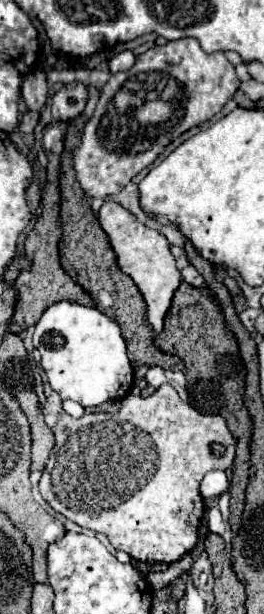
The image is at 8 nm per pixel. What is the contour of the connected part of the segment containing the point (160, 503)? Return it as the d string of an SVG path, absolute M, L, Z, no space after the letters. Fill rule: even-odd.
M44 381L44 403L42 403L42 413L44 413L44 419L46 419L46 425L54 431L54 437L56 437L56 445L52 449L52 455L42 471L42 479L40 479L40 493L42 493L42 499L60 515L68 517L70 521L74 521L76 525L84 527L84 529L92 529L92 531L98 531L98 533L104 533L112 547L118 549L118 551L124 551L128 553L132 559L136 561L144 561L144 563L158 563L158 561L164 561L164 563L174 563L178 561L182 555L186 555L194 545L196 545L196 539L198 539L198 525L200 525L200 519L202 519L202 513L204 513L204 503L202 503L202 497L200 497L200 491L198 491L198 485L200 485L200 479L202 475L206 475L208 471L212 469L228 469L232 465L232 461L235 458L236 443L234 443L234 437L230 435L230 431L226 433L226 423L220 415L204 415L204 413L198 413L192 405L184 403L178 393L174 391L174 387L170 387L168 383L164 383L160 389L156 389L154 395L150 397L136 397L136 395L128 395L126 399L122 399L122 407L118 413L110 415L110 413L90 413L90 415L84 415L82 419L74 419L70 417L64 409L62 409L62 401L60 397L50 389L50 385ZM212 443L222 443L226 453L216 457L210 449Z

